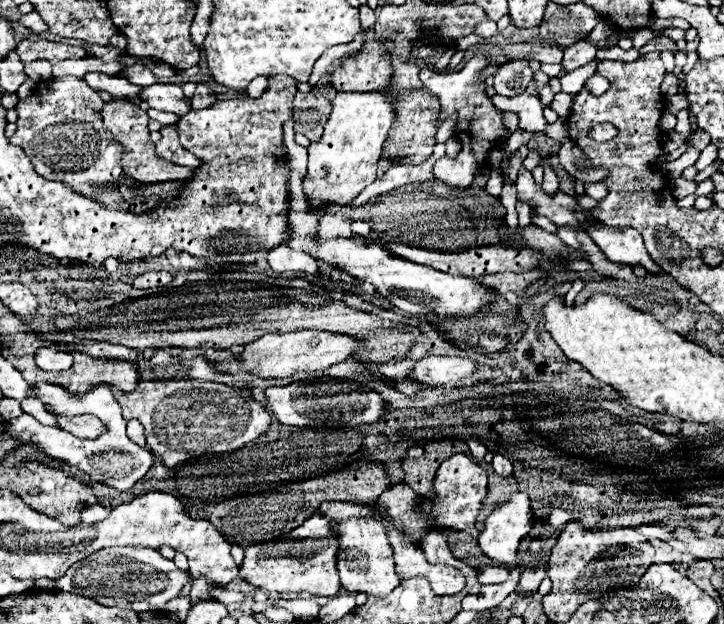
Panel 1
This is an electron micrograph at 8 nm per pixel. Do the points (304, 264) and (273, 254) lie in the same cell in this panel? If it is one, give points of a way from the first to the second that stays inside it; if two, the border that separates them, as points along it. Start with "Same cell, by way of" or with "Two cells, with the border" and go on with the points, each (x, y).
Same cell, by way of (289, 265)

